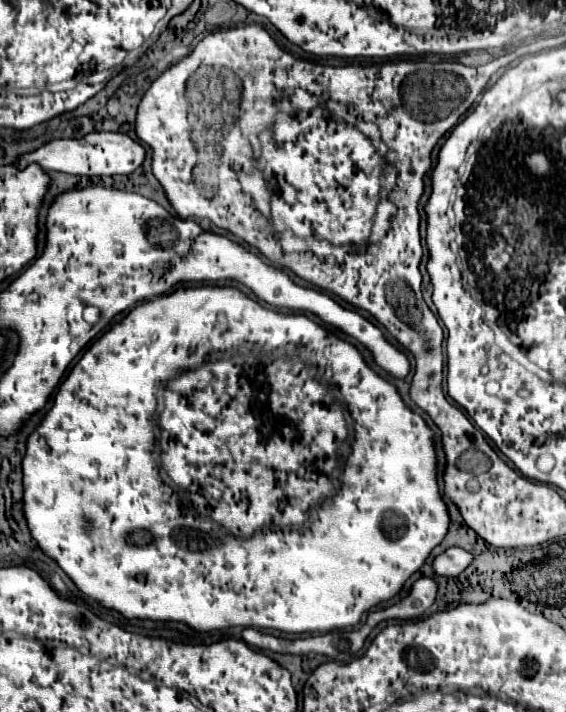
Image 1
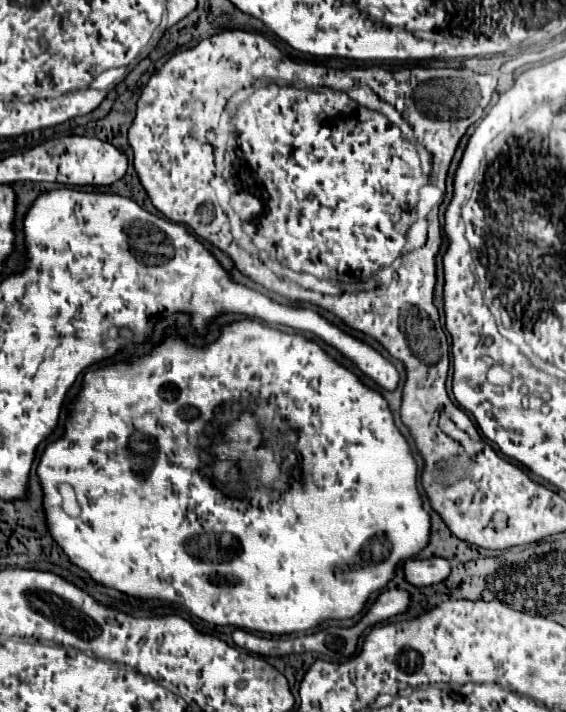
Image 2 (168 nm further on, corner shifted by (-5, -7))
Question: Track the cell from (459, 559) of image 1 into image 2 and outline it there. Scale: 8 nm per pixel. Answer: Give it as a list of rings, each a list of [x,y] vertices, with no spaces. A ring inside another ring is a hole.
[[[444,558],[428,560],[406,560],[402,566],[404,580],[412,586],[432,586],[442,582],[450,574],[450,564]]]

